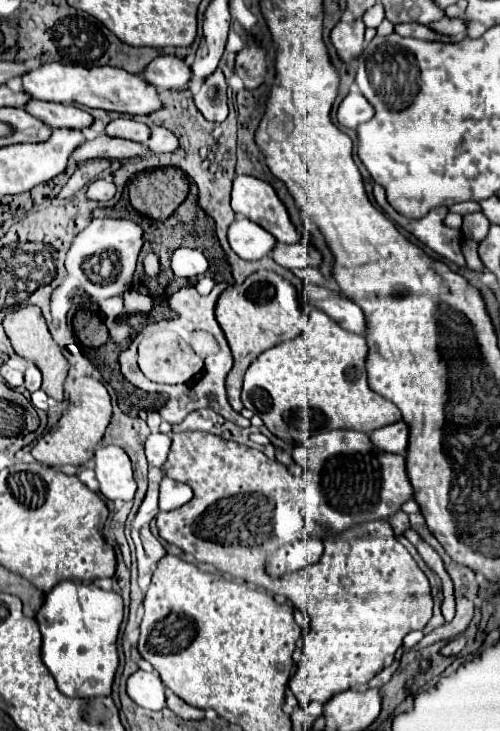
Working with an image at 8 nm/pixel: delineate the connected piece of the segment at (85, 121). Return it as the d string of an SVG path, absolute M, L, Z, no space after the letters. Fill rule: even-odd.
M32 99L26 105L26 111L38 119L42 119L48 127L60 129L60 127L70 127L70 129L88 129L94 123L94 117L86 113L84 109L70 105L70 103L50 103L50 101L38 101Z

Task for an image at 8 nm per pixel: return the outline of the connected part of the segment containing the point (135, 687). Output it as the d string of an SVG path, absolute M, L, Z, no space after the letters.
M136 671L128 679L128 695L136 705L150 709L150 711L160 711L166 707L164 683L154 673Z

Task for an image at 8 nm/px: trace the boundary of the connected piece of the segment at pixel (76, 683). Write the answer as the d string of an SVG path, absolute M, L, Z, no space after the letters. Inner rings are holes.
M60 581L44 599L36 621L42 631L42 661L68 697L110 695L118 669L118 631L124 619L122 597L94 583Z

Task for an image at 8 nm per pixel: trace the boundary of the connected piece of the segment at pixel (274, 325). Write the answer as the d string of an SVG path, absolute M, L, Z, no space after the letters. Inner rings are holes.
M256 271L242 285L230 285L222 291L216 303L216 321L220 323L234 355L234 367L226 377L228 401L234 411L242 411L244 405L240 401L240 391L246 369L262 351L302 333L306 315L300 309L298 291L290 281L272 271Z

